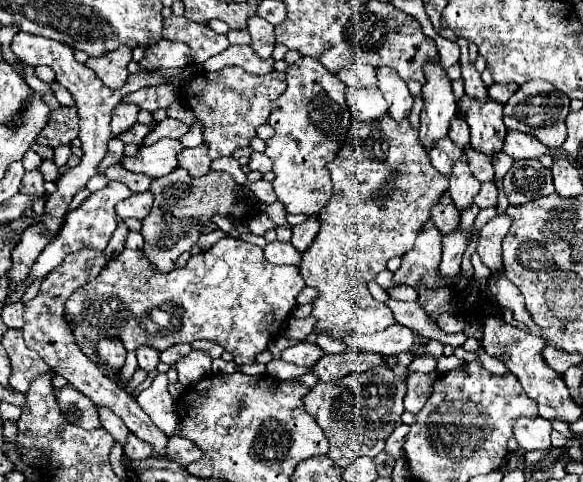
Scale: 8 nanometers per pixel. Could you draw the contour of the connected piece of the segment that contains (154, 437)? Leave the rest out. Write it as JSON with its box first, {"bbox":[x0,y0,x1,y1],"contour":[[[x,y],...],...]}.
{"bbox":[22,247,168,455],"contour":[[[88,247],[80,249],[78,253],[66,255],[64,261],[56,269],[52,269],[48,273],[48,277],[42,281],[38,297],[32,299],[24,307],[24,327],[22,327],[24,341],[56,371],[56,375],[62,375],[64,379],[68,379],[68,383],[72,387],[76,387],[80,393],[84,393],[88,399],[92,399],[94,405],[112,409],[124,421],[124,425],[130,431],[134,431],[140,439],[148,441],[154,447],[154,455],[158,455],[160,449],[164,449],[164,443],[168,441],[168,437],[150,421],[150,417],[140,409],[140,405],[136,403],[136,399],[132,395],[128,395],[124,389],[118,389],[118,385],[112,379],[108,379],[88,355],[84,355],[80,351],[80,347],[76,345],[76,341],[72,337],[70,325],[64,317],[64,303],[68,301],[72,291],[76,291],[84,283],[92,281],[106,267],[106,263],[108,263],[108,259],[106,259],[104,251],[96,251],[96,249],[88,249]]]}

